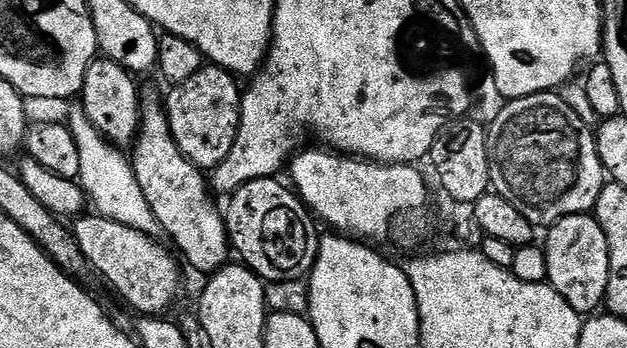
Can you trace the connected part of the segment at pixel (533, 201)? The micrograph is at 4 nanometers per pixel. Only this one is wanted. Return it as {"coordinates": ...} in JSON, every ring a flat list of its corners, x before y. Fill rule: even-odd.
{"coordinates":[[559,91,539,92,509,100,488,128,491,187,495,195,506,198,533,226,551,226,567,216,591,213,606,183,604,163,600,161,596,133,566,102]]}

